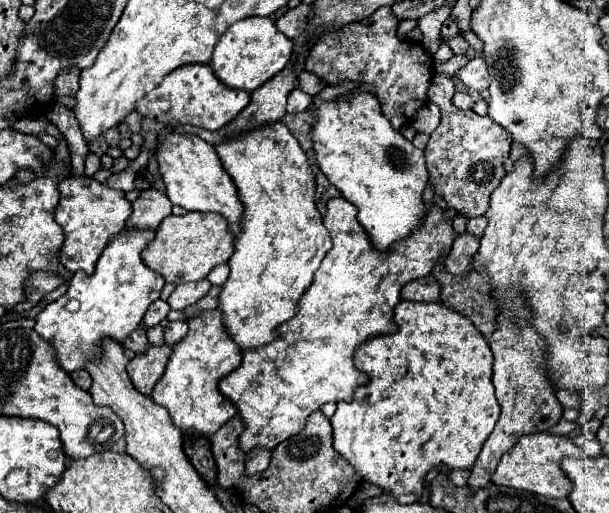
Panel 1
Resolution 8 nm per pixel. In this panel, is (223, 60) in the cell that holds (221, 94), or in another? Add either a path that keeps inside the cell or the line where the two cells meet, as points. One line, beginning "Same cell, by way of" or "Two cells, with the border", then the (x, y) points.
Two cells, with the border (210, 64), (216, 77), (224, 85), (228, 85), (232, 89), (241, 89), (251, 93)

